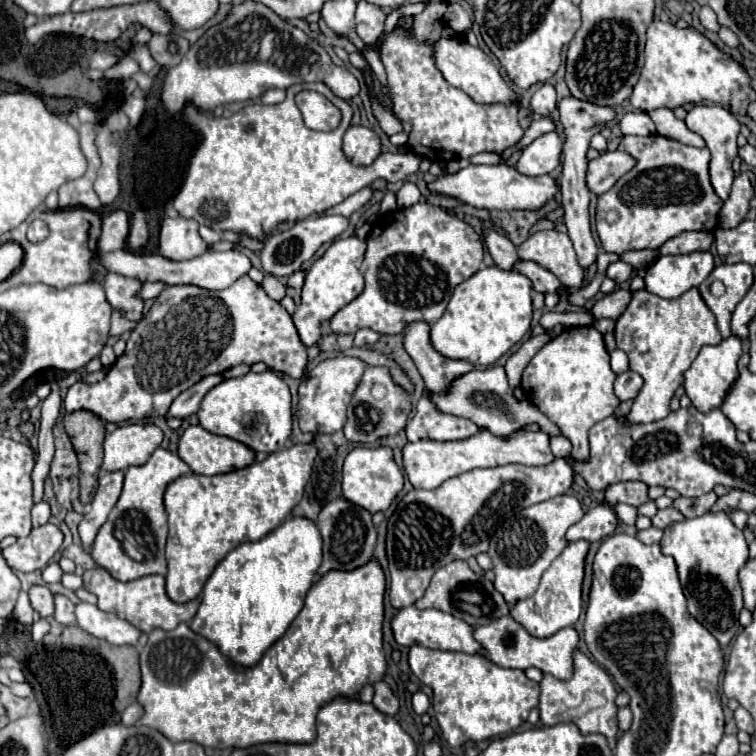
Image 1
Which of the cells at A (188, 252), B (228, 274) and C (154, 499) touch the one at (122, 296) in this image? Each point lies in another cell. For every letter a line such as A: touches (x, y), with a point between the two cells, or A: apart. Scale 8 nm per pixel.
A: apart
B: touches (124, 276)
C: apart

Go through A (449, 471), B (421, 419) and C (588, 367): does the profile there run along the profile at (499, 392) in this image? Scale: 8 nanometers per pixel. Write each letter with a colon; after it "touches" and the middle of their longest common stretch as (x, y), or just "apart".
A: touches (504, 437)
B: touches (451, 413)
C: touches (533, 404)

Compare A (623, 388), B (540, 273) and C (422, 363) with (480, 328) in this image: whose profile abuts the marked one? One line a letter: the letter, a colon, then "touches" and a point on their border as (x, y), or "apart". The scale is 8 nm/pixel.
A: apart
B: touches (527, 278)
C: touches (443, 354)

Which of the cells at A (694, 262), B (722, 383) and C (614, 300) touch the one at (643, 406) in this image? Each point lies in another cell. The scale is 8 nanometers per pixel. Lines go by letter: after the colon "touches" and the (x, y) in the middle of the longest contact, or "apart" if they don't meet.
A: touches (668, 298)
B: touches (697, 355)
C: touches (626, 308)

